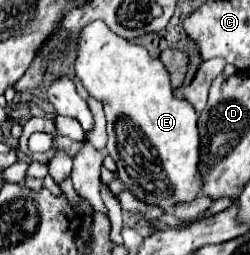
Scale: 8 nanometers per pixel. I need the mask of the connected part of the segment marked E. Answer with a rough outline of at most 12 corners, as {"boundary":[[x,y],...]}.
{"boundary":[[102,20],[76,78],[108,154],[164,212],[202,190],[198,114],[166,66]]}

